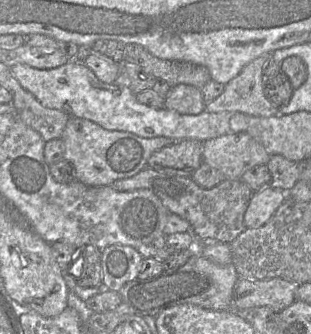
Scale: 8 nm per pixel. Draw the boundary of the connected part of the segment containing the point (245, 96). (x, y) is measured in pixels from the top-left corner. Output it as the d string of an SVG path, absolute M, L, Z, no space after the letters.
M271 54L254 59L240 73L224 85L224 91L214 100L207 102L205 111L210 113L238 111L257 117L279 114L264 94L264 66Z

